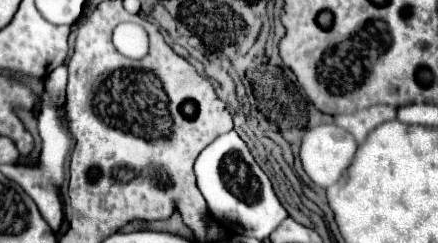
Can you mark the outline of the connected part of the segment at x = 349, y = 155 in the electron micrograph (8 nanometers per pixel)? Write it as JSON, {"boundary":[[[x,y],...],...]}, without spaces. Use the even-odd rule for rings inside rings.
{"boundary":[[[318,125],[318,127],[306,131],[306,135],[302,139],[302,147],[300,147],[300,159],[302,159],[304,171],[308,173],[308,177],[318,187],[328,189],[338,179],[342,179],[342,175],[346,175],[356,151],[358,151],[358,141],[348,131],[344,131],[342,127],[336,127],[336,125]]]}

